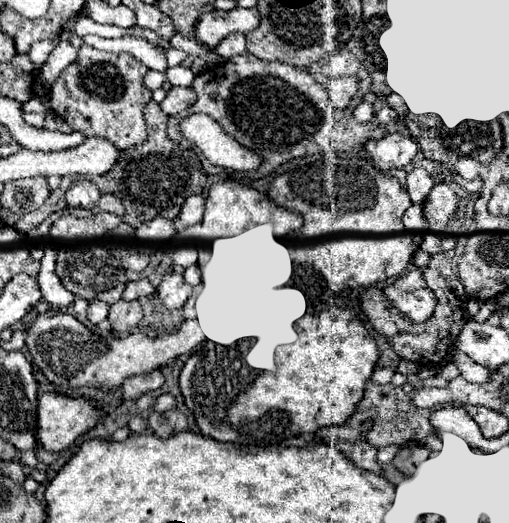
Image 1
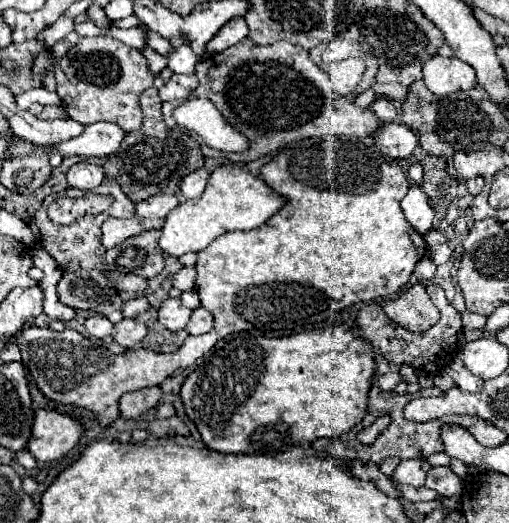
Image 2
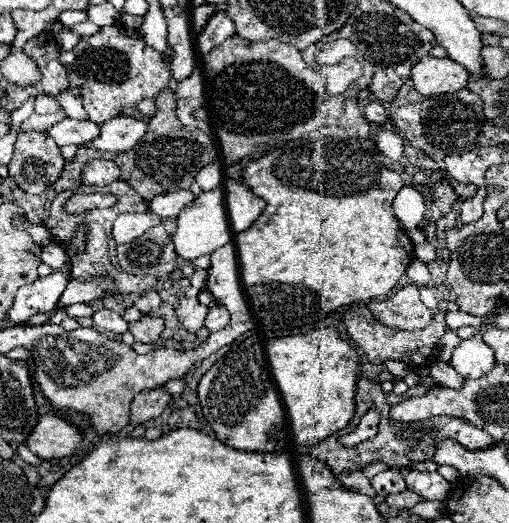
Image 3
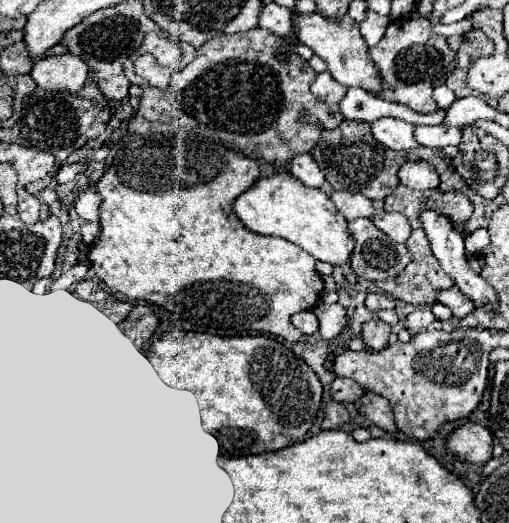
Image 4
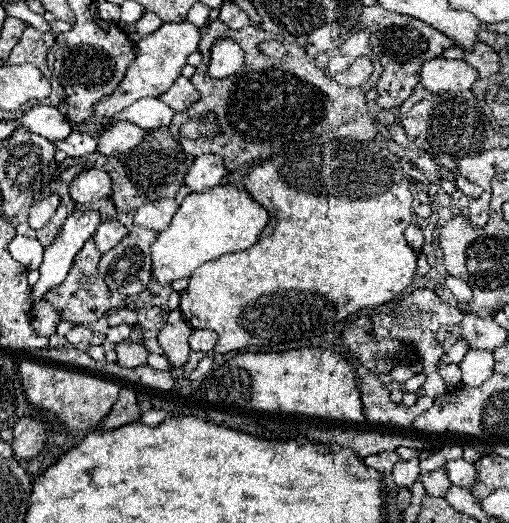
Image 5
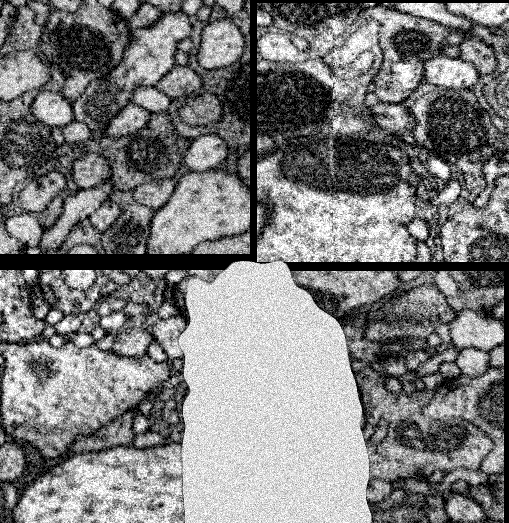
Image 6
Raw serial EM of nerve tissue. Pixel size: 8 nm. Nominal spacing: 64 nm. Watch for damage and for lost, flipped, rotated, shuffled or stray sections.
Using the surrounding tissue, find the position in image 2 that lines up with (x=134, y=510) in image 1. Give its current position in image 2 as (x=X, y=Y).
(x=134, y=516)

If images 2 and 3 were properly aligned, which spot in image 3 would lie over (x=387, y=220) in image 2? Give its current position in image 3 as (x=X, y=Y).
(x=378, y=222)

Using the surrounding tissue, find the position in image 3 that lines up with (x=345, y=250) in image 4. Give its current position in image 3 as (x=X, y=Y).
(x=178, y=247)

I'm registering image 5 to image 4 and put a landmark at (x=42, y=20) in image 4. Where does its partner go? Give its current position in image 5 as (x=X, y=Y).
(x=465, y=23)

